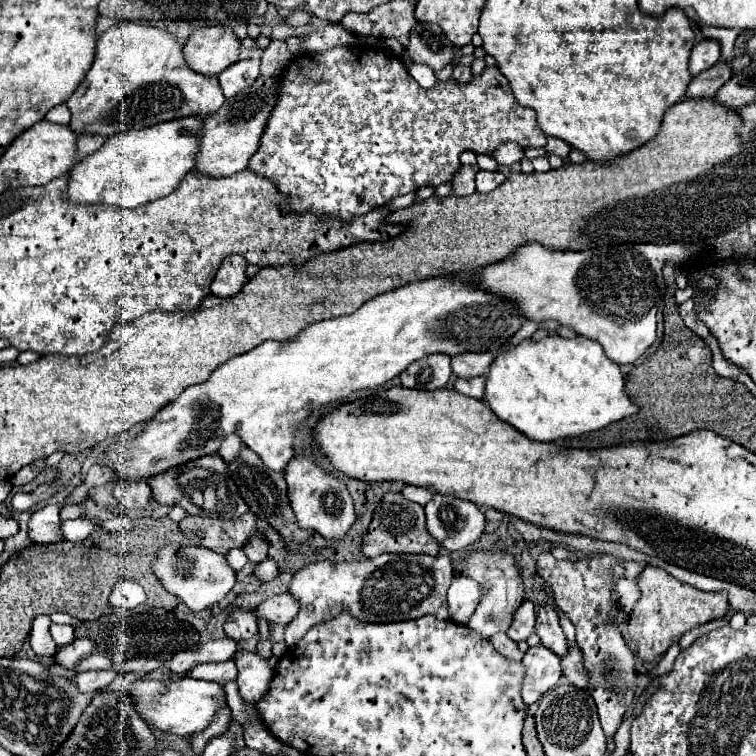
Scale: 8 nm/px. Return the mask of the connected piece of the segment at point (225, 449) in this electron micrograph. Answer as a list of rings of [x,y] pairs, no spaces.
[[[226,436],[226,440],[222,442],[222,448],[218,450],[218,454],[226,460],[226,462],[232,462],[234,458],[238,458],[240,450],[242,450],[242,440],[238,436]]]

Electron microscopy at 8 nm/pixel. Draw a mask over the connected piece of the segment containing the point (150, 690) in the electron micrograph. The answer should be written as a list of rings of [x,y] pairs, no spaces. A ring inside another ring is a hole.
[[[176,678],[176,680],[136,680],[128,688],[126,696],[132,700],[138,716],[152,728],[162,732],[172,732],[178,736],[190,736],[200,732],[210,724],[214,712],[226,704],[224,688],[216,682],[192,680],[192,678]]]

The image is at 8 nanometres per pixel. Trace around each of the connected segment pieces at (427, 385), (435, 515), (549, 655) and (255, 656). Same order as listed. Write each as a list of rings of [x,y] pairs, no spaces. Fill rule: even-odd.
[[[432,354],[432,356],[426,356],[426,358],[410,364],[410,368],[406,368],[400,374],[400,380],[402,380],[402,386],[406,386],[406,388],[438,390],[448,384],[450,376],[452,376],[450,356]]]
[[[438,492],[426,504],[426,518],[428,532],[450,552],[478,542],[486,526],[486,516],[480,506]]]
[[[544,644],[530,646],[522,658],[526,664],[526,680],[522,686],[522,696],[528,706],[538,702],[548,690],[556,688],[562,676],[558,656]]]
[[[236,650],[234,654],[234,664],[238,668],[238,676],[236,682],[240,686],[240,694],[244,700],[250,702],[252,712],[254,712],[254,720],[260,722],[258,716],[258,700],[264,696],[266,688],[270,686],[272,680],[272,668],[268,664],[266,658],[262,658],[256,650]]]

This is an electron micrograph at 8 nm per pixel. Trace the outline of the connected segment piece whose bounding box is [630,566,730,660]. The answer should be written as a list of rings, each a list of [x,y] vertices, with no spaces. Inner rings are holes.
[[[656,566],[644,568],[644,572],[638,576],[638,586],[642,590],[642,598],[630,612],[630,636],[636,642],[638,656],[642,660],[652,658],[652,648],[668,648],[668,644],[680,640],[688,630],[706,624],[710,620],[718,620],[726,616],[726,612],[730,610],[728,594],[724,590],[722,592],[696,590]]]

